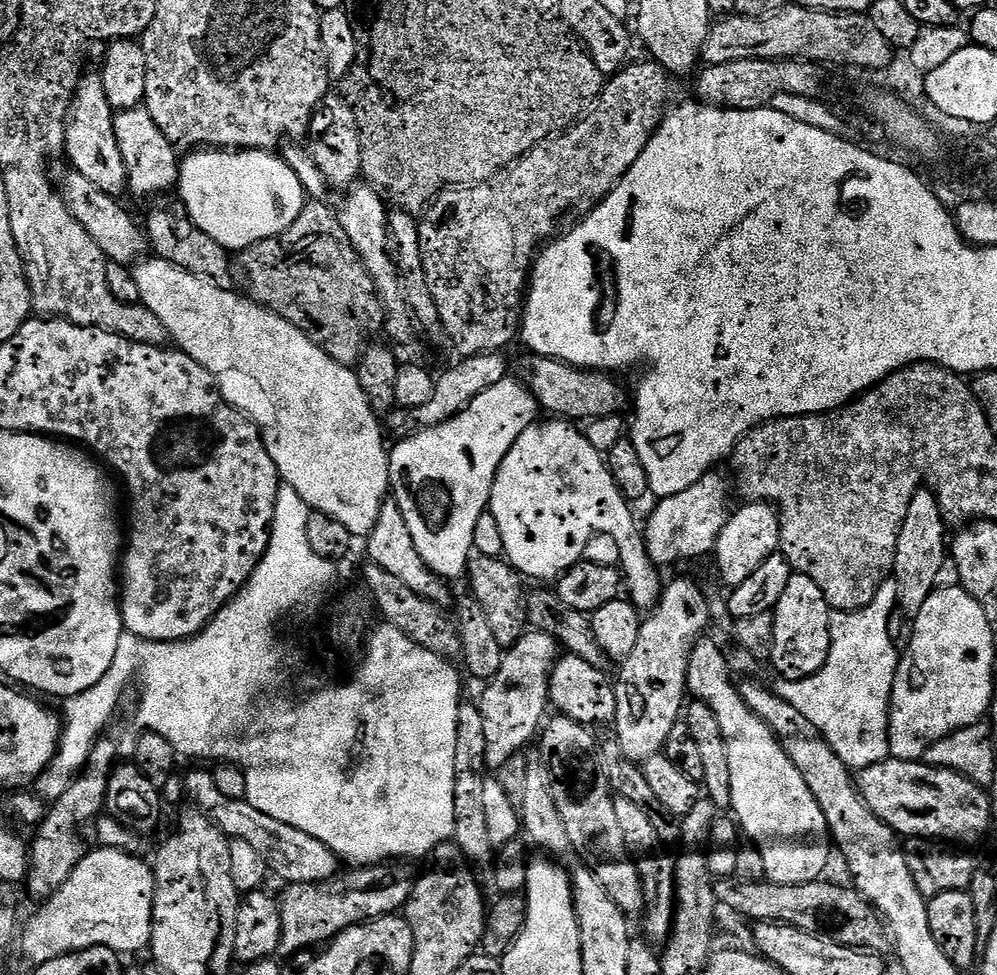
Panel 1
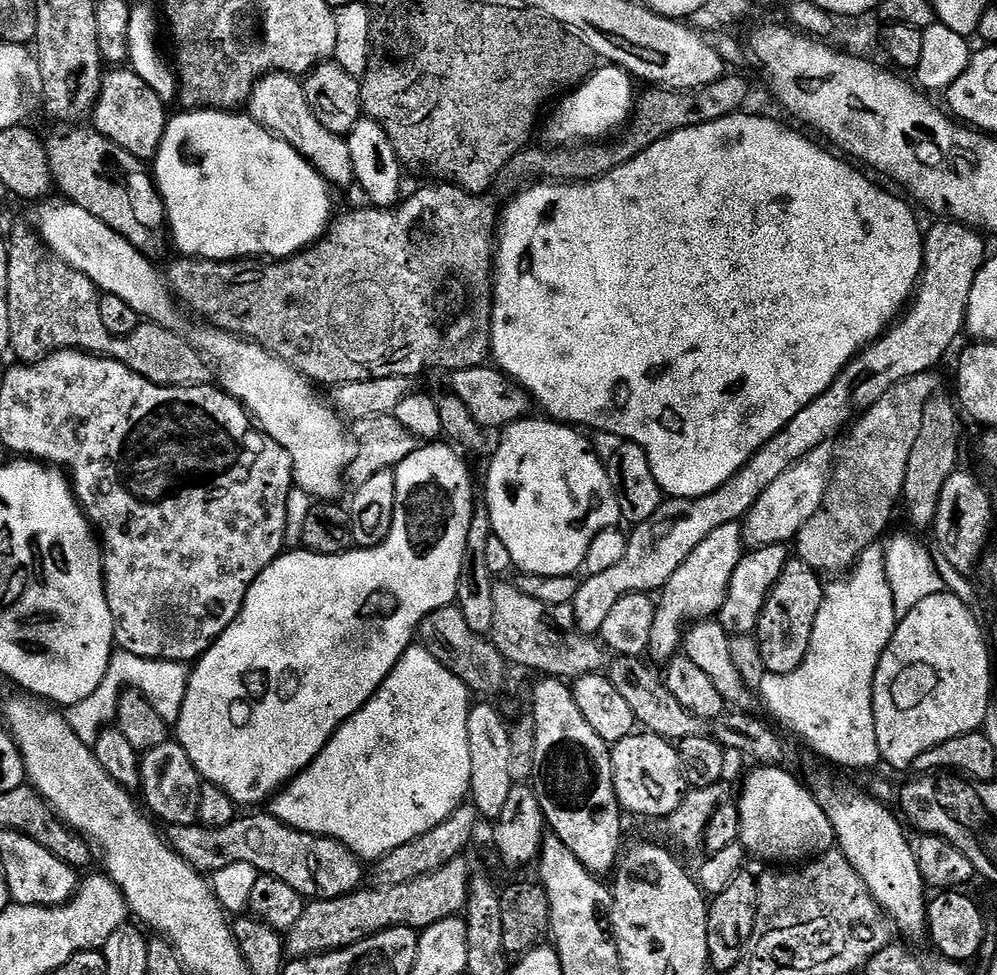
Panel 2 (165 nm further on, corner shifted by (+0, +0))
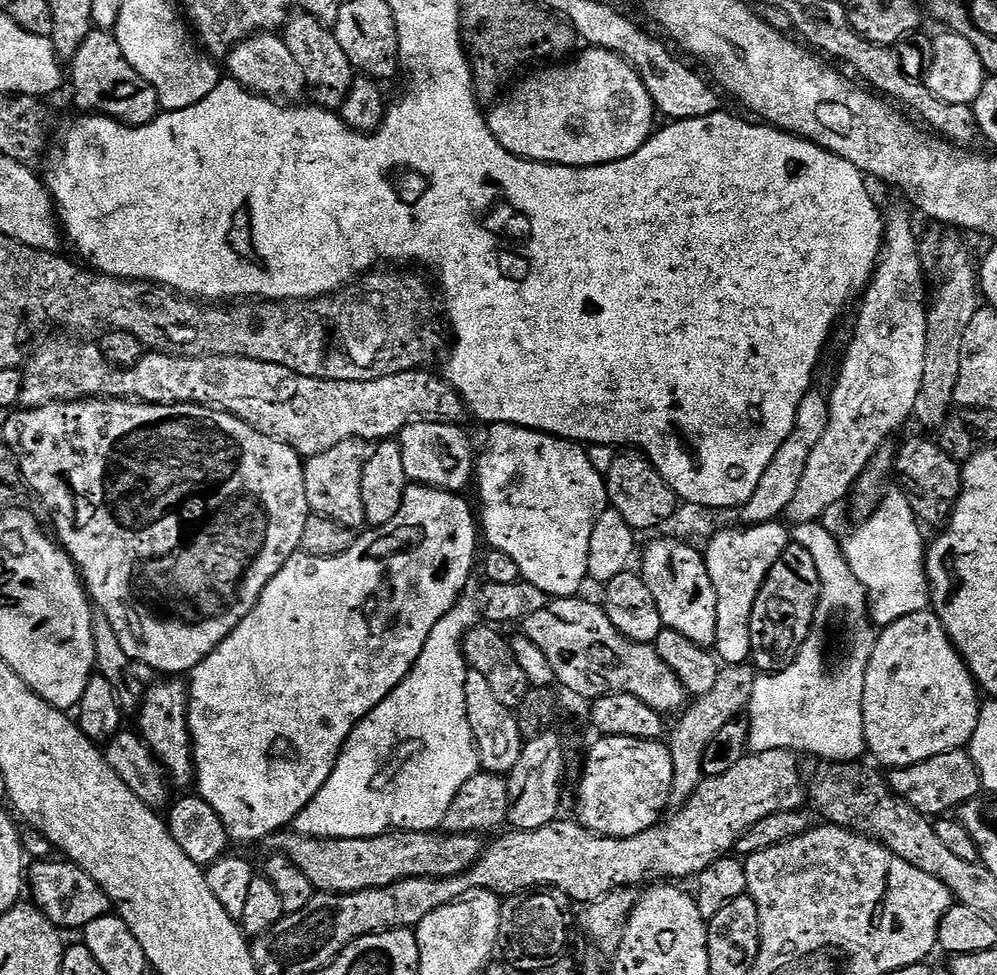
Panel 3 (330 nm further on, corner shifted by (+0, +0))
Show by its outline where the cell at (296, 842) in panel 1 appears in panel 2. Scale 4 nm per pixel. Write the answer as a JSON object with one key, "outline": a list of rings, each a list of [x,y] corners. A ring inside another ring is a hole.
{"outline":[[[168,739],[164,745],[156,746],[143,753],[140,761],[139,791],[144,792],[143,803],[157,821],[165,820],[165,825],[168,826],[174,824],[186,826],[197,823],[201,783],[194,762],[190,762],[190,758],[184,755],[184,747],[175,739]]]}

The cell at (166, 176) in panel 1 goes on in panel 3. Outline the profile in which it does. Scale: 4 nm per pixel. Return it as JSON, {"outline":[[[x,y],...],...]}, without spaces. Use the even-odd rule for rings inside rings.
{"outline":[[[94,30],[82,42],[76,55],[70,61],[70,88],[72,100],[84,114],[99,114],[121,124],[148,124],[161,111],[158,94],[122,54],[122,46],[116,44],[115,35],[108,30]]]}

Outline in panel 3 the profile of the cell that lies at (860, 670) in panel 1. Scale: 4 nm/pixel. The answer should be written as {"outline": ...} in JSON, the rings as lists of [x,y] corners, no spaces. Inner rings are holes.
{"outline":[[[824,522],[795,525],[790,540],[810,550],[818,570],[820,603],[816,606],[816,620],[822,622],[837,616],[848,631],[848,649],[831,668],[824,657],[824,636],[820,630],[814,630],[786,670],[757,675],[748,707],[748,751],[786,749],[804,756],[818,756],[826,762],[853,763],[867,753],[862,699],[866,670],[878,635],[868,614],[868,595],[844,557],[841,541],[836,540]]]}

